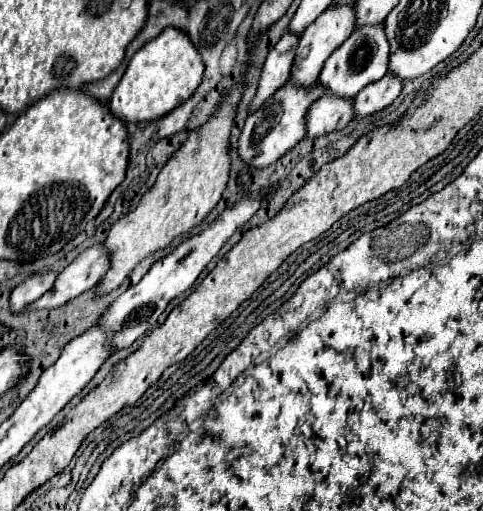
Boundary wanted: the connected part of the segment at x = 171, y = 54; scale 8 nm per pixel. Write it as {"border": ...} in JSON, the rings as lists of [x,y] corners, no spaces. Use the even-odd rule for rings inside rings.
{"border":[[[164,29],[156,39],[138,49],[136,55],[130,59],[126,73],[112,93],[110,109],[124,123],[156,121],[182,105],[188,97],[192,97],[202,81],[202,73],[204,63],[190,43],[188,35],[184,31]]]}

